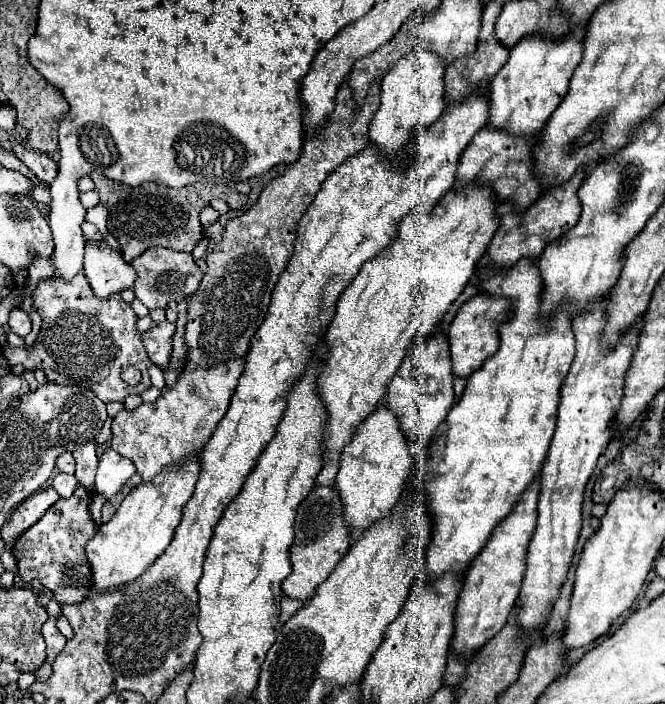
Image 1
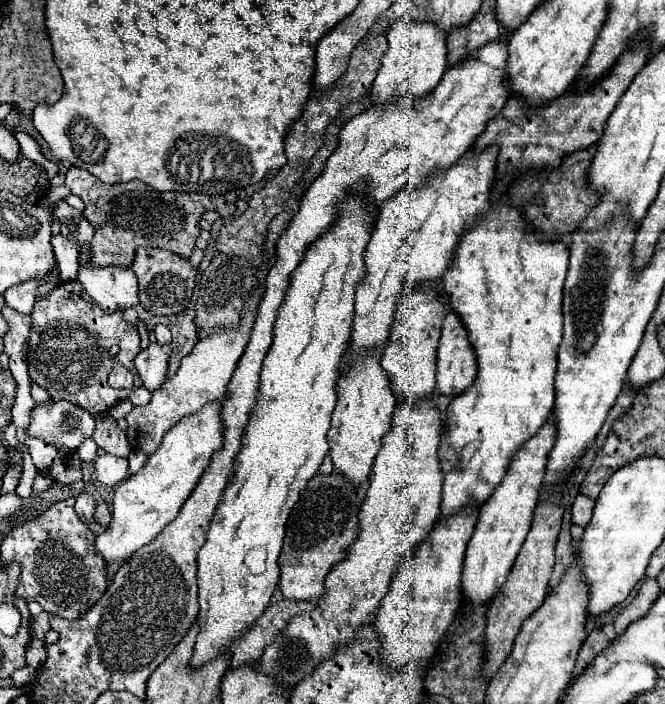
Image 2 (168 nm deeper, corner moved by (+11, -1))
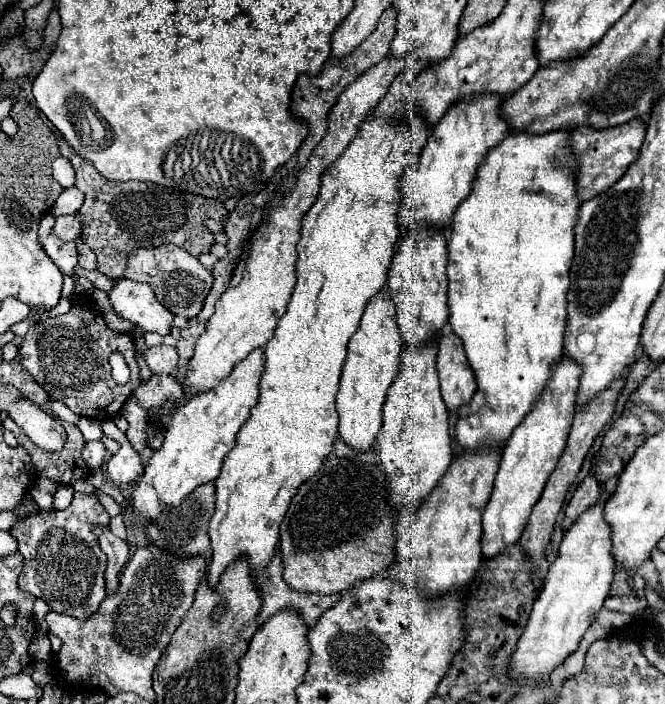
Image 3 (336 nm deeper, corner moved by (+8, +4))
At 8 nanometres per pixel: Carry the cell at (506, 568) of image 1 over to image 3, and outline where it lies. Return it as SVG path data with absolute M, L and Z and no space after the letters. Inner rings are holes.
M563 352L561 360L555 362L555 370L551 372L551 382L547 382L547 390L543 390L543 398L535 402L535 410L531 410L531 414L523 418L519 430L511 434L511 442L507 442L507 446L503 448L495 488L483 512L481 548L485 558L497 556L507 546L519 542L525 522L565 450L569 428L575 416L575 390L579 388L581 372L583 370L579 370L579 366L575 366L575 362L571 362L571 358L567 358L567 354Z

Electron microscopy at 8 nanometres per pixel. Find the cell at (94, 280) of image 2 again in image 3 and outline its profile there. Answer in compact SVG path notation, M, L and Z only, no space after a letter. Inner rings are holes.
M121 278L115 282L115 288L109 292L111 304L119 316L129 320L133 326L145 330L145 332L157 332L161 336L167 336L173 328L173 314L155 298L153 290L149 284L139 284L127 278Z

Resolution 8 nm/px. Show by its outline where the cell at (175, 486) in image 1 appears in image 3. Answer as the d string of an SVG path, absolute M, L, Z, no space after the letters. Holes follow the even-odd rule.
M253 350L245 360L235 364L233 372L219 382L219 386L205 390L187 404L175 410L167 424L163 446L151 456L143 478L137 480L133 492L133 508L145 520L157 518L163 508L179 506L187 494L199 484L211 482L219 476L225 454L235 446L239 428L251 416L251 408L259 400L259 380L265 370L265 350Z

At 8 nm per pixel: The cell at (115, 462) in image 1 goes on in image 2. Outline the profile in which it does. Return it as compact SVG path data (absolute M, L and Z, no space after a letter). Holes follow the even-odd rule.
M104 453L94 461L96 479L104 485L116 485L128 475L128 459L116 457L112 453Z

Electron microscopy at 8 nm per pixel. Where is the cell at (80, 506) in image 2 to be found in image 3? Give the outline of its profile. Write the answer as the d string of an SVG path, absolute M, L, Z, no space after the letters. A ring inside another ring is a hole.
M95 528L99 538L101 550L107 556L107 570L105 570L105 590L107 594L115 594L119 588L119 574L129 560L129 546L125 540L111 534L109 528Z

